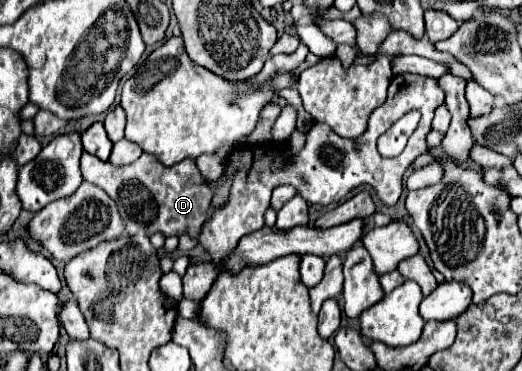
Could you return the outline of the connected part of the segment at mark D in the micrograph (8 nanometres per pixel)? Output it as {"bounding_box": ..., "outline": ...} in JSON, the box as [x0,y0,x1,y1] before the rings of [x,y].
{"bounding_box":[81,153,211,239],"outline":[[[83,153],[81,173],[85,181],[101,187],[117,203],[119,215],[129,235],[143,233],[151,237],[153,233],[163,233],[165,237],[179,237],[187,233],[191,239],[195,239],[211,203],[211,189],[197,171],[193,159],[185,159],[181,165],[165,167],[153,155],[143,153],[131,165],[115,167],[91,153]]]}

